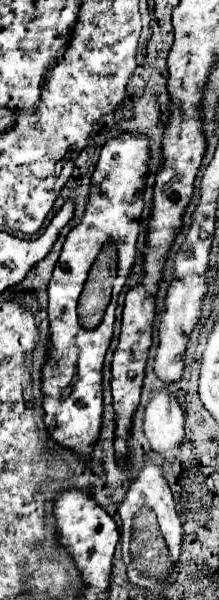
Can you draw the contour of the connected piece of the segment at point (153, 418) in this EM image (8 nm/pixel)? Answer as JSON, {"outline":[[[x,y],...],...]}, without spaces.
{"outline":[[[158,382],[144,410],[144,434],[154,452],[174,460],[176,448],[184,438],[184,416],[174,396],[172,384]]]}

